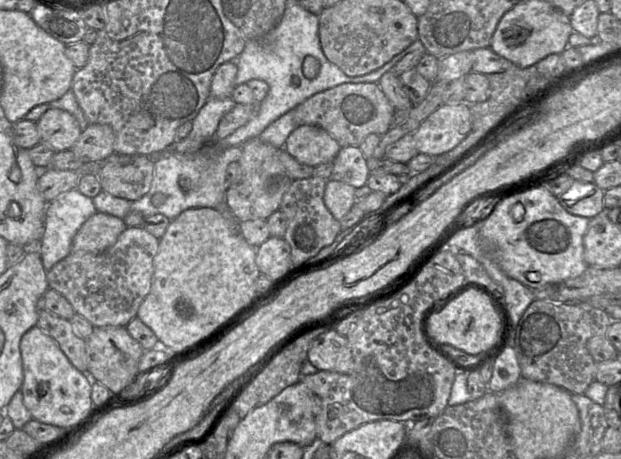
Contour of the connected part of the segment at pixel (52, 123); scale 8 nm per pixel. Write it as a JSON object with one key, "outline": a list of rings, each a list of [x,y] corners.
{"outline":[[[49,108],[36,125],[40,142],[55,152],[71,149],[82,132],[76,118],[59,108]]]}

